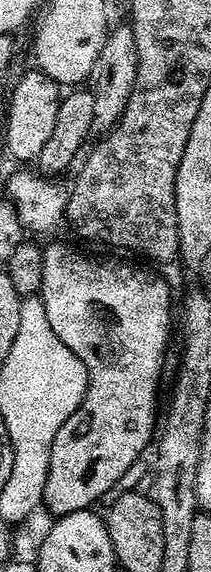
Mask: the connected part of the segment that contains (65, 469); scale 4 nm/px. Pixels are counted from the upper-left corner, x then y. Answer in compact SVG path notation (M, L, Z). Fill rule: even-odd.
M54 241L50 246L47 244L42 254L44 255L44 279L40 296L44 303L44 311L48 314L48 323L52 323L52 331L60 335L60 343L64 343L64 347L72 350L88 371L88 387L80 407L76 407L76 411L68 415L64 427L60 427L60 431L56 431L56 439L52 439L52 455L48 463L48 479L44 483L42 500L44 509L54 513L55 518L59 518L72 511L91 508L95 503L101 502L102 496L120 479L120 475L127 471L128 467L140 461L141 453L149 445L151 448L152 438L156 433L154 412L158 409L158 380L162 377L162 364L166 361L166 343L170 339L170 289L166 286L164 278L157 277L156 274L149 273L146 269L137 269L136 266L125 265L122 261L93 261L92 258L85 257L84 254L77 253L74 249L69 249L62 241Z

